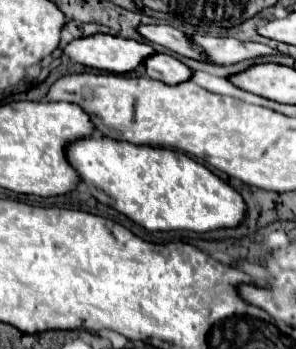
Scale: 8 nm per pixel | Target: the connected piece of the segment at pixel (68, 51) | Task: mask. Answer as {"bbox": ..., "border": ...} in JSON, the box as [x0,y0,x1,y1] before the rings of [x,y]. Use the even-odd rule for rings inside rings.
{"bbox":[63,33,153,73],"border":[[[105,33],[73,39],[63,49],[63,55],[69,61],[109,73],[129,73],[151,53],[153,49],[147,43]]]}

